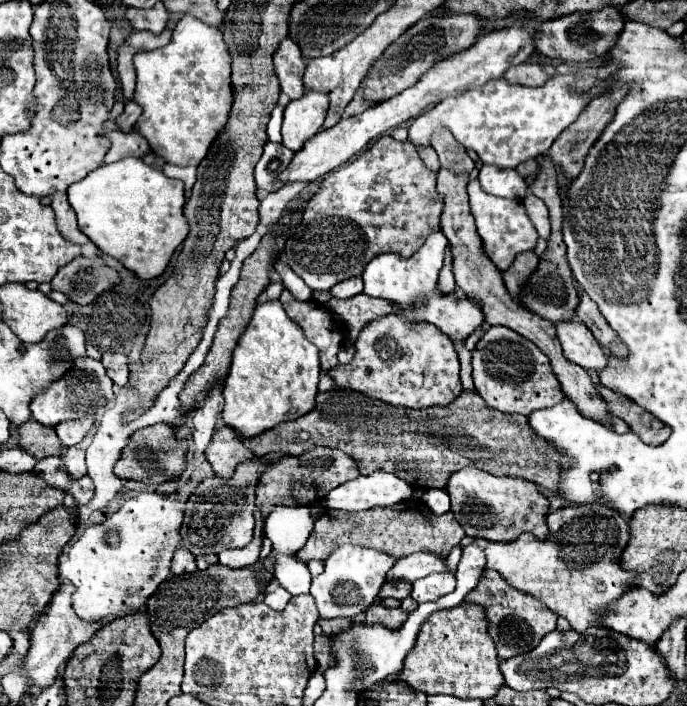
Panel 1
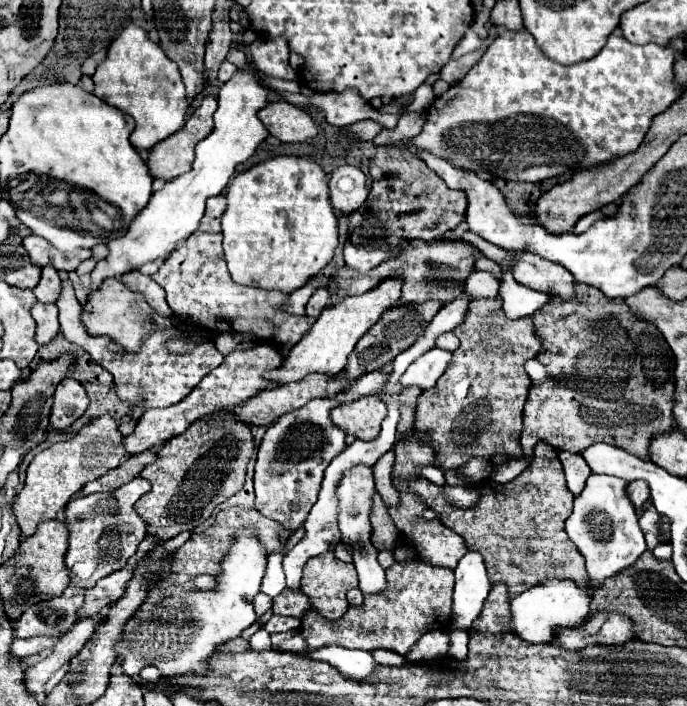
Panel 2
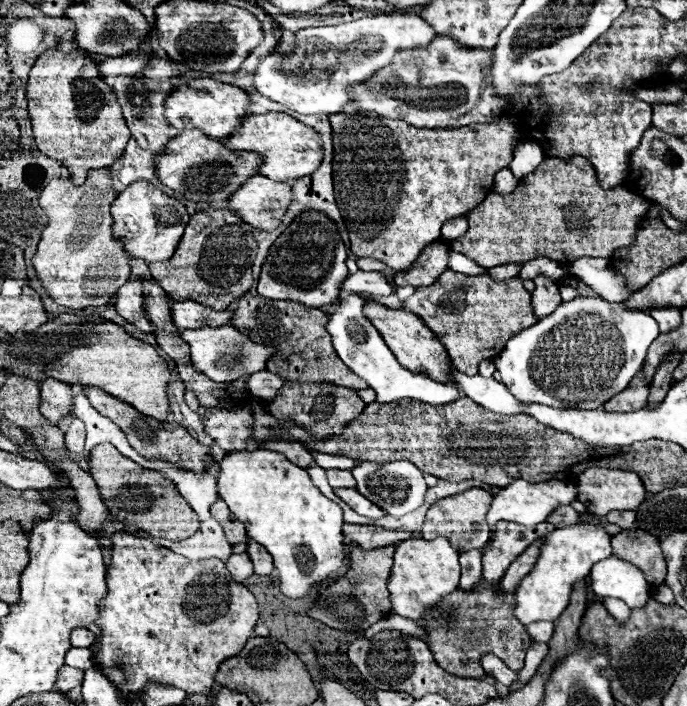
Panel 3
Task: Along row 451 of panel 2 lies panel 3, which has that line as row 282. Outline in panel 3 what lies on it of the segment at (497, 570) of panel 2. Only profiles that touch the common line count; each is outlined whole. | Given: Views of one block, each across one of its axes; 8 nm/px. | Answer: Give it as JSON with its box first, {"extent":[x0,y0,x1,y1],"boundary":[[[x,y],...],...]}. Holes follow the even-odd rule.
{"extent":[532,278,562,320],"boundary":[[[536,278],[534,282],[538,286],[532,292],[532,308],[534,308],[534,314],[540,320],[540,318],[548,316],[550,312],[554,312],[562,304],[562,298],[560,298],[558,284],[554,284],[546,278]]]}

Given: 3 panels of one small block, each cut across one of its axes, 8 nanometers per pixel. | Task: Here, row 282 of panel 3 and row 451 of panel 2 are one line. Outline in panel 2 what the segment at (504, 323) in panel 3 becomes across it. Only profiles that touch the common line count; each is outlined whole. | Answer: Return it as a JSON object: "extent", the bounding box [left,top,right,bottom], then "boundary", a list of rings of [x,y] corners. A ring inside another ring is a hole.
{"extent":[414,298,540,472],"boundary":[[[474,298],[462,324],[454,330],[460,338],[460,348],[452,352],[452,364],[430,390],[424,390],[418,398],[414,434],[434,448],[434,466],[442,472],[458,470],[462,462],[470,458],[492,460],[494,454],[504,454],[508,460],[522,458],[522,446],[518,442],[522,432],[522,408],[530,390],[530,376],[524,370],[524,362],[534,358],[540,350],[540,338],[532,326],[532,318],[508,320],[502,312],[500,298]]]}

